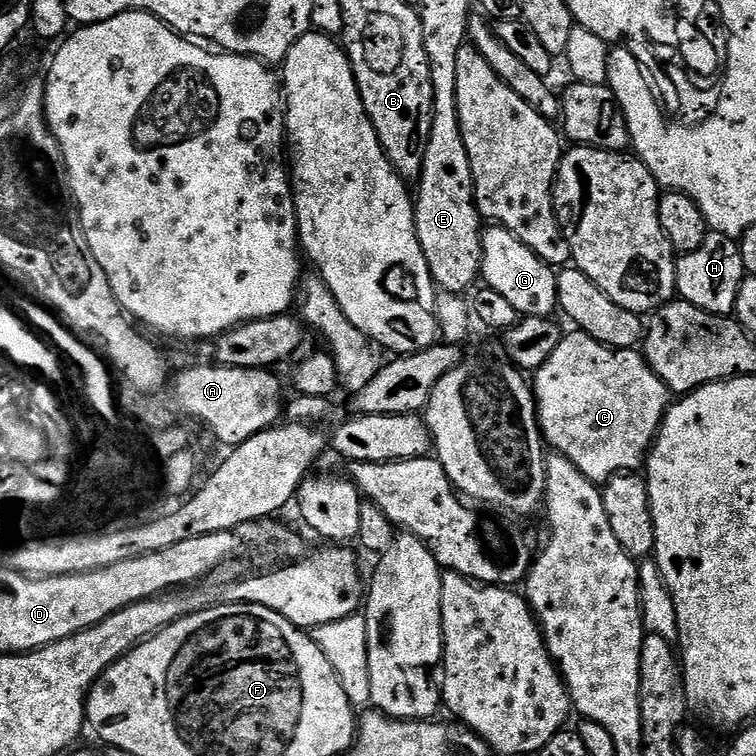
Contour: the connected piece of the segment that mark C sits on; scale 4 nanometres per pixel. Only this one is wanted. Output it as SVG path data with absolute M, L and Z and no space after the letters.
M572 330L569 336L568 333L561 335L554 354L550 354L550 358L546 358L542 367L535 369L534 376L536 376L536 384L534 380L536 418L540 421L540 435L544 437L549 449L570 458L570 462L574 462L574 466L578 466L578 470L582 470L582 474L586 474L586 478L597 486L603 485L613 476L632 474L645 467L648 453L652 451L653 443L660 434L660 425L664 423L664 416L670 407L670 399L668 400L670 389L667 384L660 381L658 374L649 366L639 351L630 348L612 348L609 344L603 344L590 338L582 331Z

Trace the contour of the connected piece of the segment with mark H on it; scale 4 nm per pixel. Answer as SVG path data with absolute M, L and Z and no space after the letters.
M709 231L702 246L693 252L685 252L676 261L676 296L685 300L690 306L698 306L698 310L706 310L715 316L732 316L736 311L738 290L746 278L739 243L726 234Z

